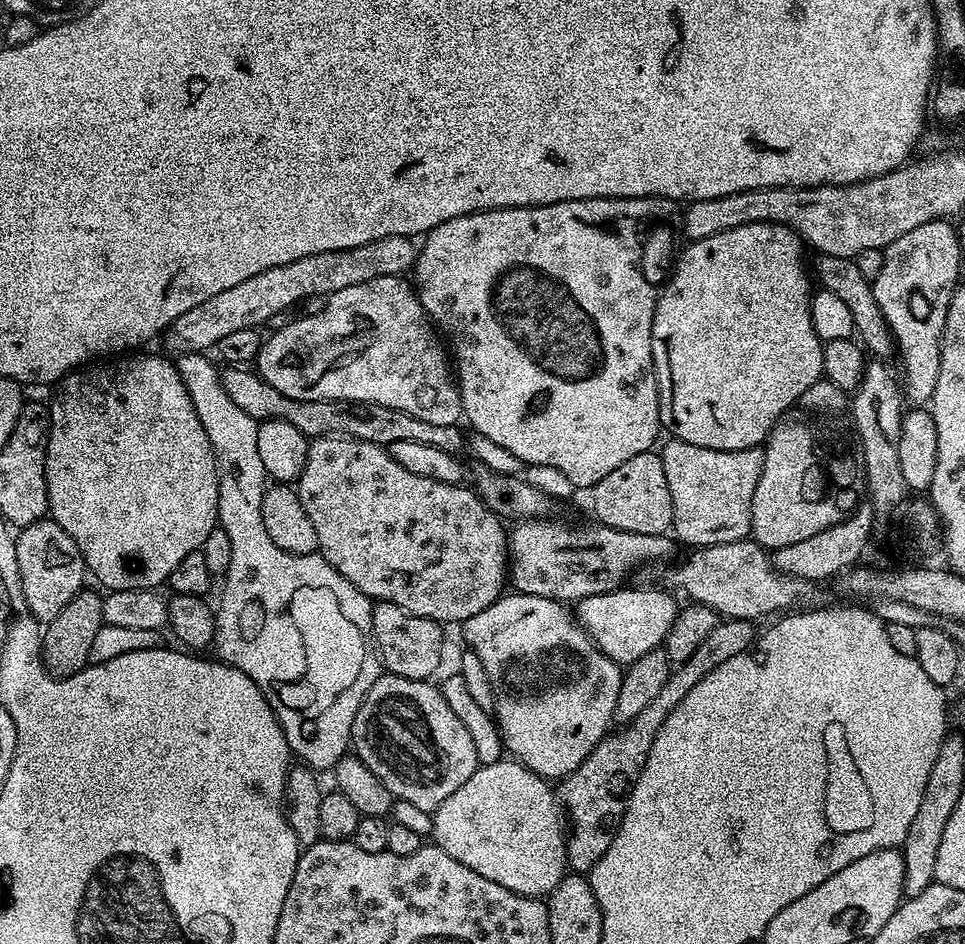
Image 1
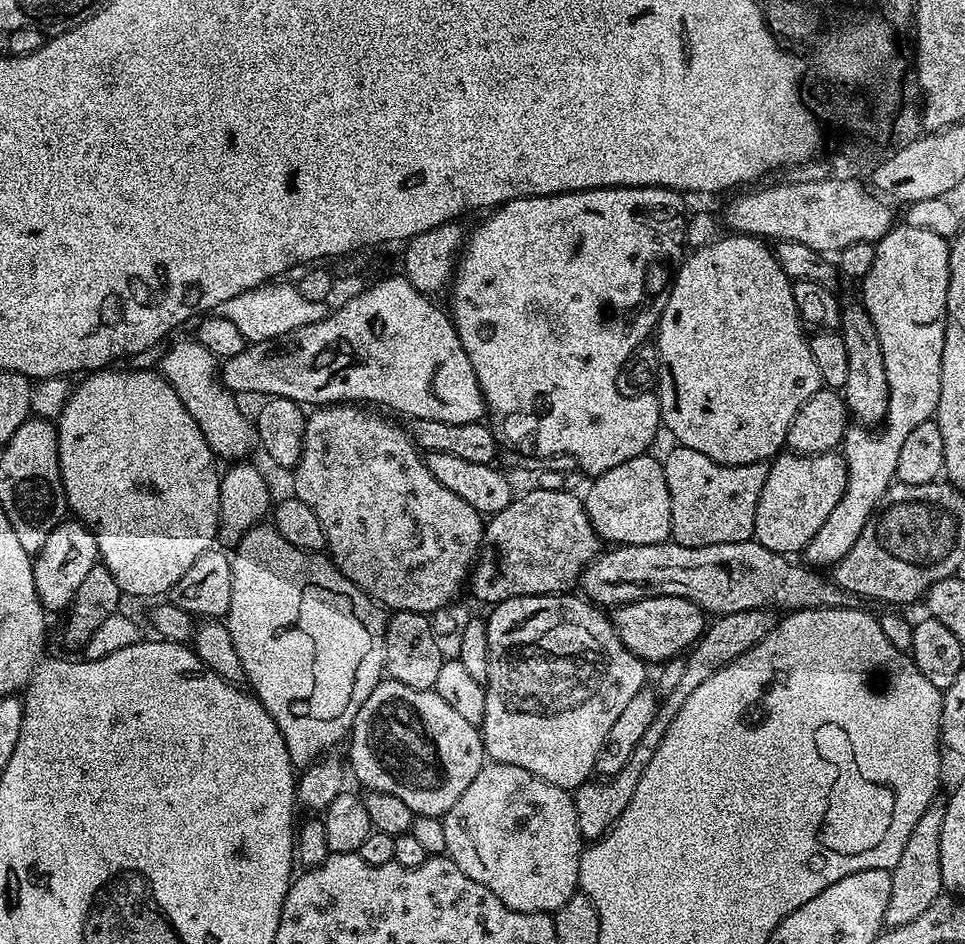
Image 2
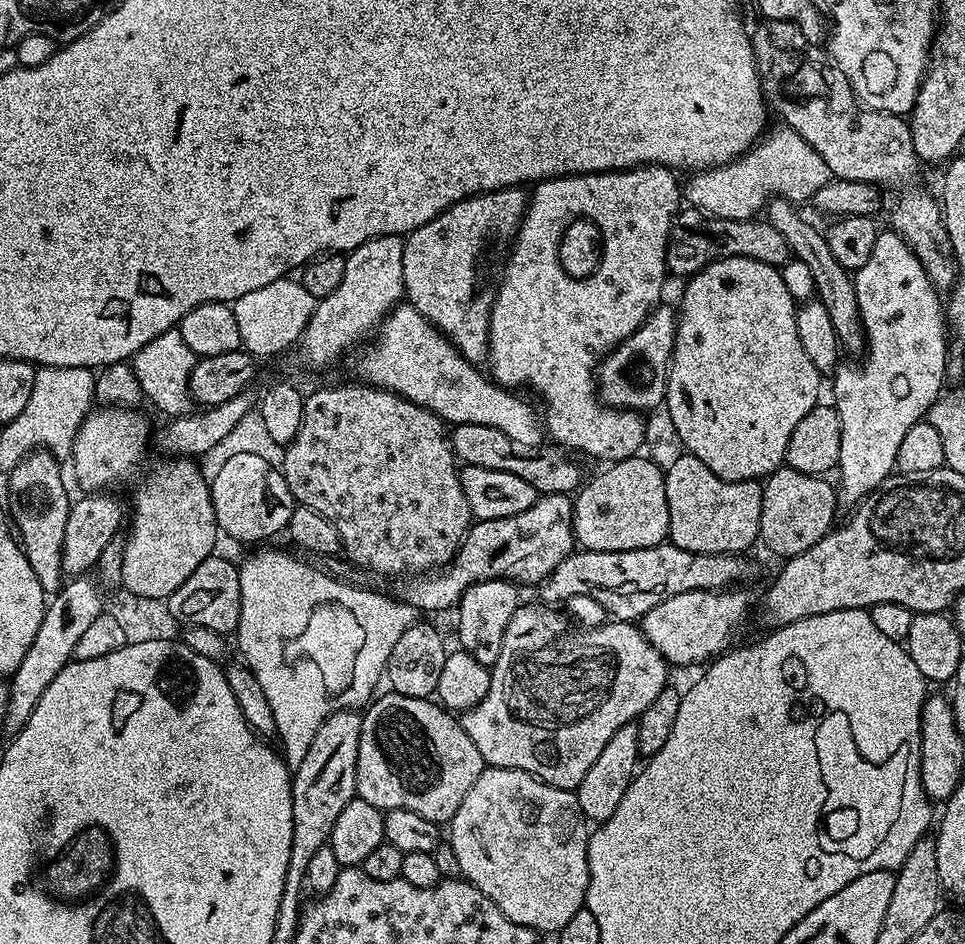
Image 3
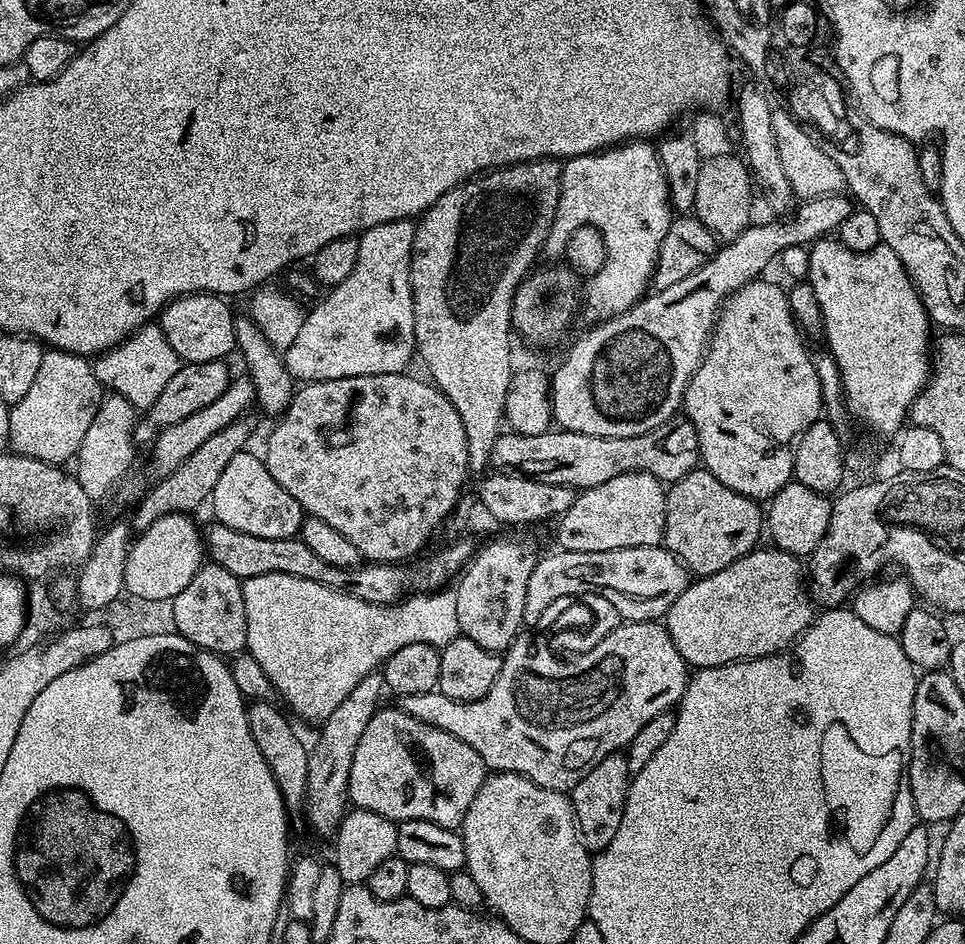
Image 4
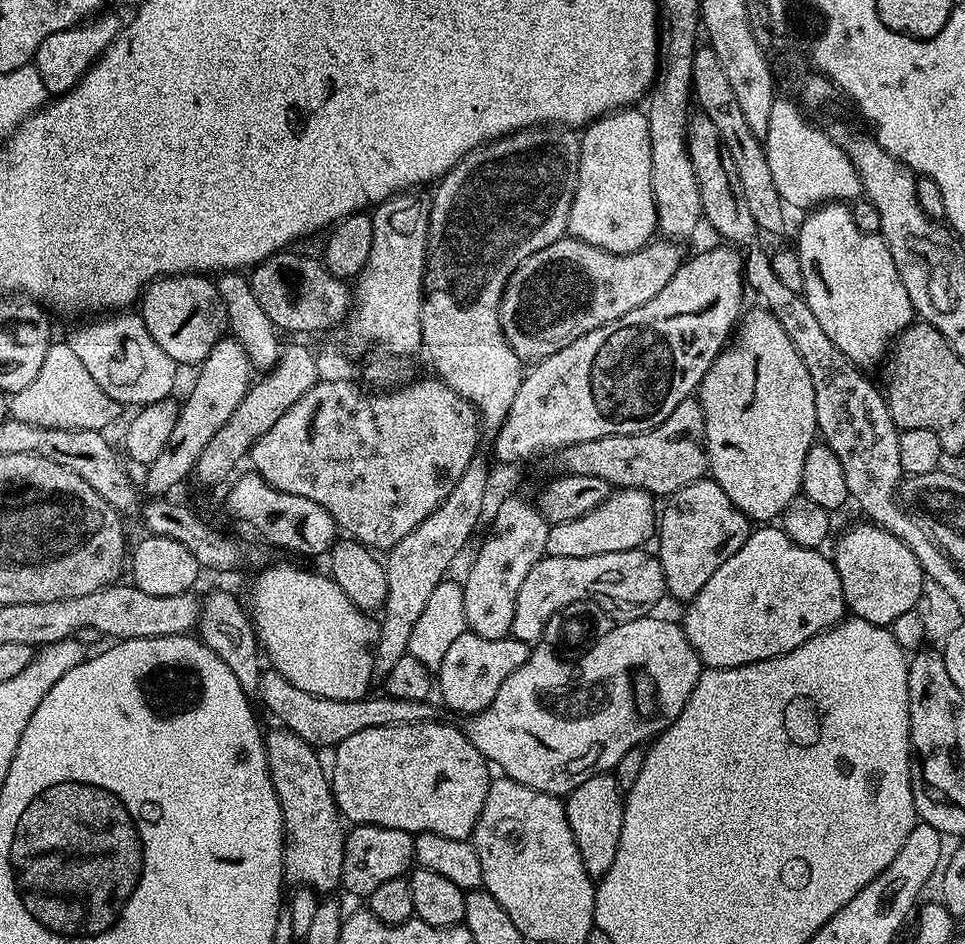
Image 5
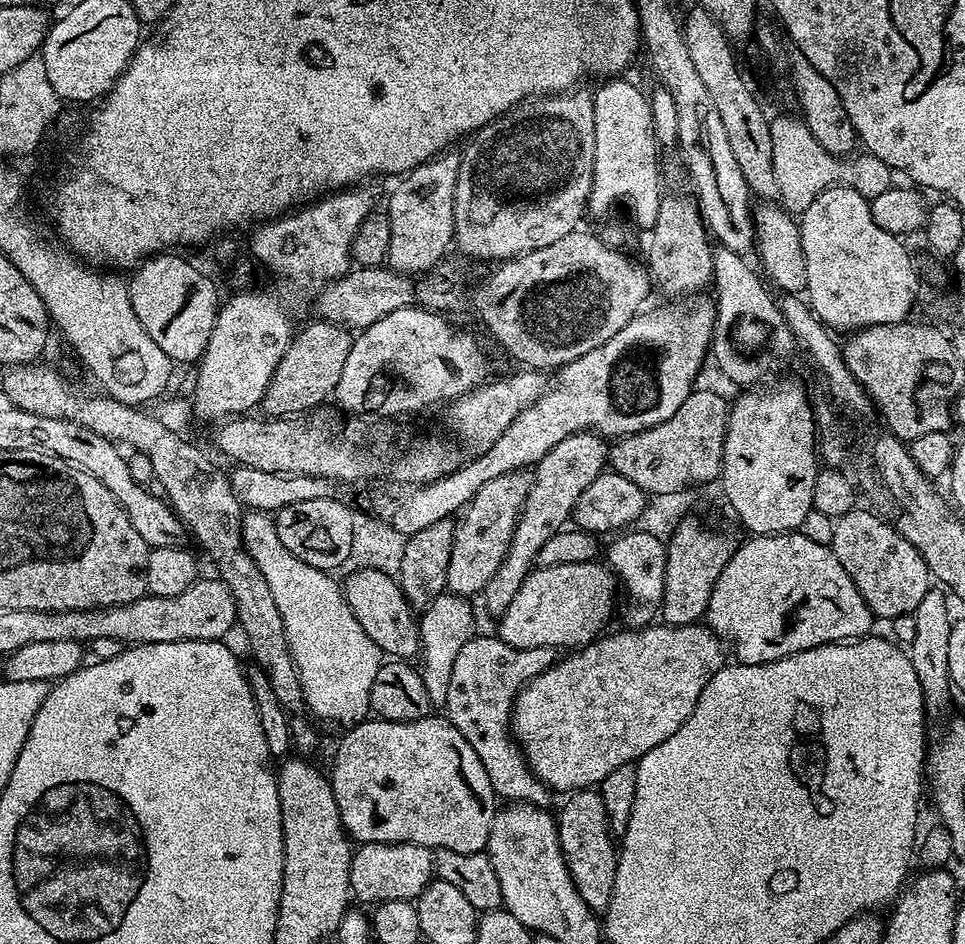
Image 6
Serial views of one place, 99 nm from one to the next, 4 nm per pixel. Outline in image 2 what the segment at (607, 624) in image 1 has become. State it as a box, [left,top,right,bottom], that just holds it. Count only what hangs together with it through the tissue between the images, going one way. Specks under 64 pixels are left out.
[611,596,706,662]

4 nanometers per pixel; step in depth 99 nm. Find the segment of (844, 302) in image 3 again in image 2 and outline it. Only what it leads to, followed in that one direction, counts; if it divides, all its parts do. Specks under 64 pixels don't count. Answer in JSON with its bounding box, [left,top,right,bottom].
[838,303,888,426]

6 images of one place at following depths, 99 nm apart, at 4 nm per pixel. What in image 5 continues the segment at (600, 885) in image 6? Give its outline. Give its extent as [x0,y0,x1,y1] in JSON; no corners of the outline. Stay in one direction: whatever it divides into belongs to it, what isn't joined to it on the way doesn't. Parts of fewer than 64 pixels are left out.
[564,774,624,878]

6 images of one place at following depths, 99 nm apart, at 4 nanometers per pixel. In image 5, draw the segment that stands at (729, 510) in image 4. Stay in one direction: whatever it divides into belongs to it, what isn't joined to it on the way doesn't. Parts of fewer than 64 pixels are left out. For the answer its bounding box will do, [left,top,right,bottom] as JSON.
[658,478,750,602]

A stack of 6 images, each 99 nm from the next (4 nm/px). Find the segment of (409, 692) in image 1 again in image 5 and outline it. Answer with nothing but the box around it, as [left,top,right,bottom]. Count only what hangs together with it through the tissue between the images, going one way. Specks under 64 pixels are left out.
[330,723,490,840]

